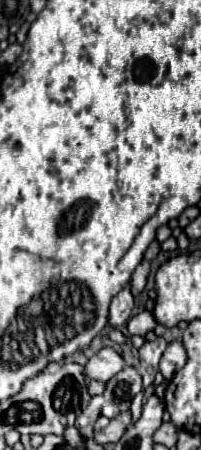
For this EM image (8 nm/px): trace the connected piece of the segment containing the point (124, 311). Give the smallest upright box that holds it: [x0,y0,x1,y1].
[108,285,134,327]

